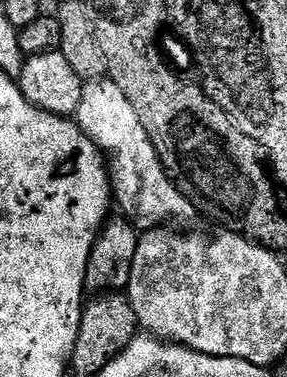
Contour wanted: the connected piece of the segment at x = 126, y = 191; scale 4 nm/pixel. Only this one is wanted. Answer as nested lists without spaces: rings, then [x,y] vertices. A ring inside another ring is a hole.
[[[92,78],[83,85],[80,108],[76,115],[78,127],[108,155],[108,169],[116,206],[123,215],[139,223],[166,224],[169,218],[195,217],[196,211],[189,198],[175,188],[174,181],[166,175],[160,156],[136,116],[136,108],[124,92],[109,78]]]

